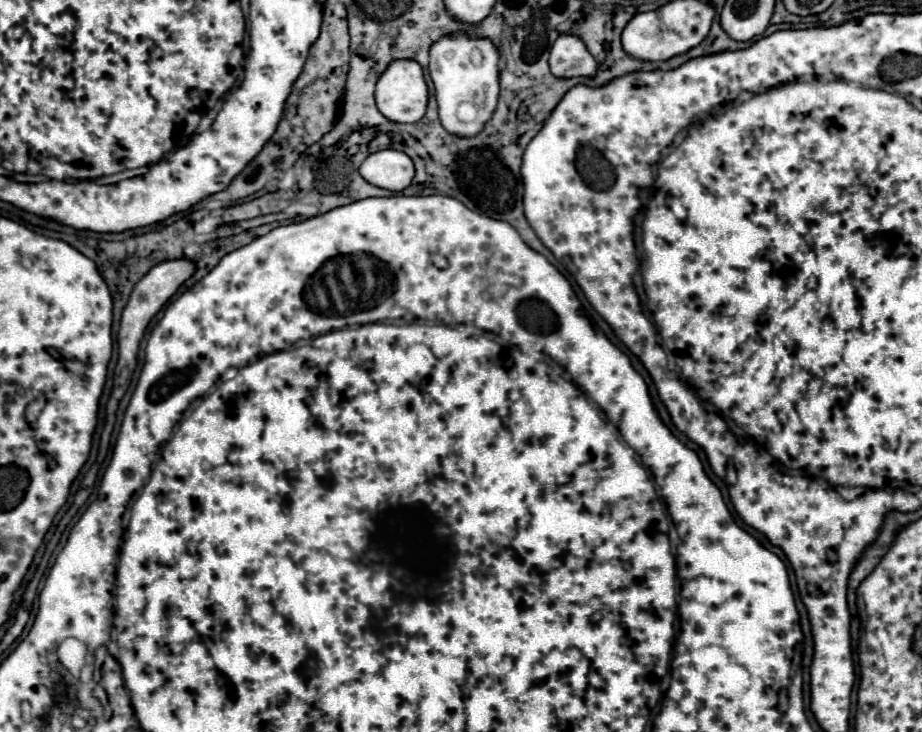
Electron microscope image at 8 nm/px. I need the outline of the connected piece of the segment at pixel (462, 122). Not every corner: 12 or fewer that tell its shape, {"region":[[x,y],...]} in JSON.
{"region":[[492,41],[432,45],[428,69],[448,133],[470,139],[494,115]]}

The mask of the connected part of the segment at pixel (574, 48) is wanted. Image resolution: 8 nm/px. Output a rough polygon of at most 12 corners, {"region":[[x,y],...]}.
{"region":[[564,35],[550,51],[550,73],[596,77],[596,61],[578,37]]}

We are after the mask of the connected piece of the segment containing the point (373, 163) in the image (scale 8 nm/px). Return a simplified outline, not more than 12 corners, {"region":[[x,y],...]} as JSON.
{"region":[[396,149],[372,153],[360,175],[376,187],[404,191],[412,159]]}

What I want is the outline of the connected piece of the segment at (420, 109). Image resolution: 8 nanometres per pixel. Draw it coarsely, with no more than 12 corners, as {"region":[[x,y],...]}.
{"region":[[398,59],[376,83],[378,111],[394,123],[426,113],[416,61]]}

